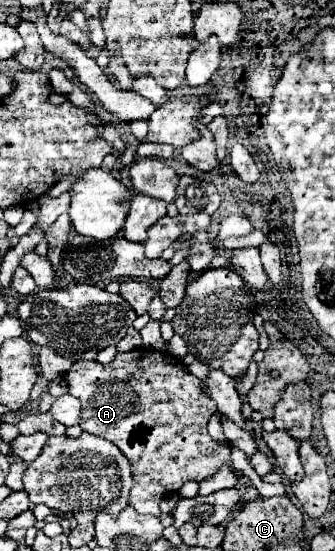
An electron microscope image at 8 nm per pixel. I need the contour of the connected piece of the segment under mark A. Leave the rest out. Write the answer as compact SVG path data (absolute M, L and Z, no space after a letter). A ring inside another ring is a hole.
M133 349L127 353L119 353L115 361L101 365L97 361L75 361L67 373L63 373L67 381L69 395L81 401L83 423L81 429L109 439L119 447L119 451L129 459L133 487L129 495L129 505L135 507L137 513L159 515L161 523L173 525L173 515L161 513L159 503L165 493L175 493L185 481L203 481L217 473L223 465L231 463L231 449L223 443L217 443L207 433L207 423L213 413L217 413L215 401L203 395L201 379L191 375L183 363L167 355L165 351L153 349Z

